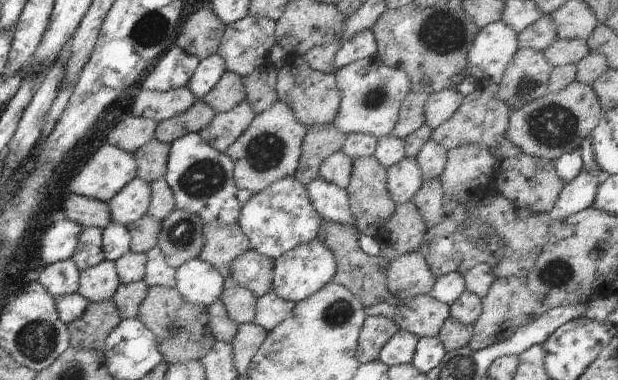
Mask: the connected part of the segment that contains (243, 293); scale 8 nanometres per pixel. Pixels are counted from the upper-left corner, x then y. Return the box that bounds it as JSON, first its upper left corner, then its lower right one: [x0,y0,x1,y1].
[221,277,257,325]

